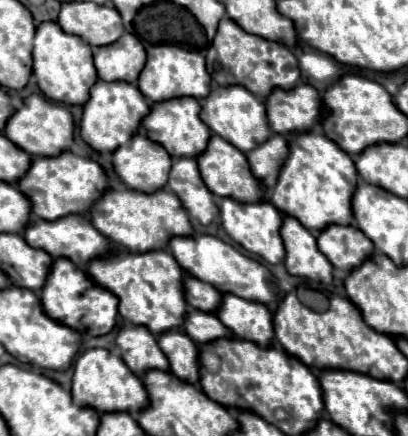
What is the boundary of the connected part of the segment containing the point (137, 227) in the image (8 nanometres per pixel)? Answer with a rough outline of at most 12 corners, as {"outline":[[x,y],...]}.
{"outline":[[109,189],[91,207],[95,229],[133,253],[193,235],[181,201]]}

